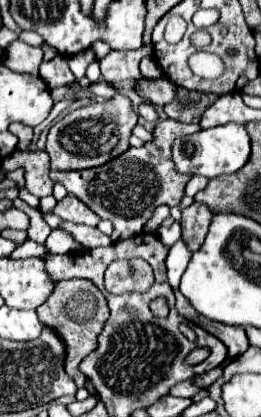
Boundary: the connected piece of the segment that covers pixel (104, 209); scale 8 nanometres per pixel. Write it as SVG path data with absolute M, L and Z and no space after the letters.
M164 119L156 123L152 131L152 141L146 141L142 147L130 147L114 161L108 161L108 165L70 173L50 171L50 179L62 183L70 195L78 197L98 217L110 219L114 223L114 233L110 235L112 241L128 239L142 231L144 223L152 217L152 211L158 205L178 205L184 197L184 185L190 181L190 177L174 171L170 147L176 137L184 137L196 131L200 131L200 125L182 125L174 119Z

